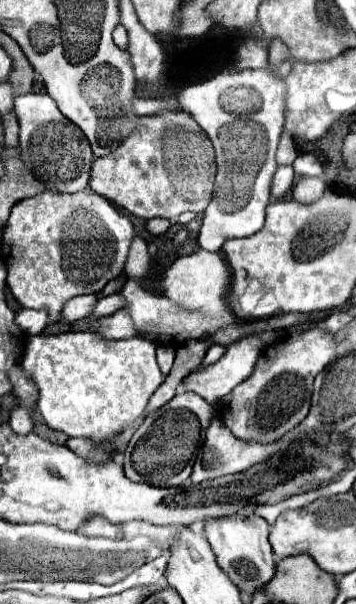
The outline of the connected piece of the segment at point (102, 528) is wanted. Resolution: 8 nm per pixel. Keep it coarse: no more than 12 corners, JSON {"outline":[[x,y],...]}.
{"outline":[[102,516],[88,518],[78,528],[84,536],[120,538],[120,526]]}

